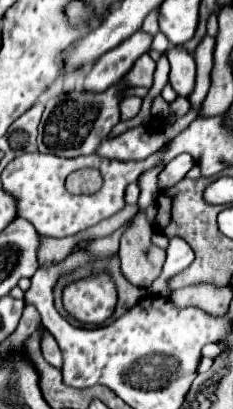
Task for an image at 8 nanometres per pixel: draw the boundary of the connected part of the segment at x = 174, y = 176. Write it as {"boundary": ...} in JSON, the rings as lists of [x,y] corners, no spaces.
{"boundary":[[[179,154],[175,156],[167,166],[165,170],[159,174],[159,188],[167,188],[171,184],[177,184],[191,168],[193,168],[195,160],[189,156],[189,154]]]}

